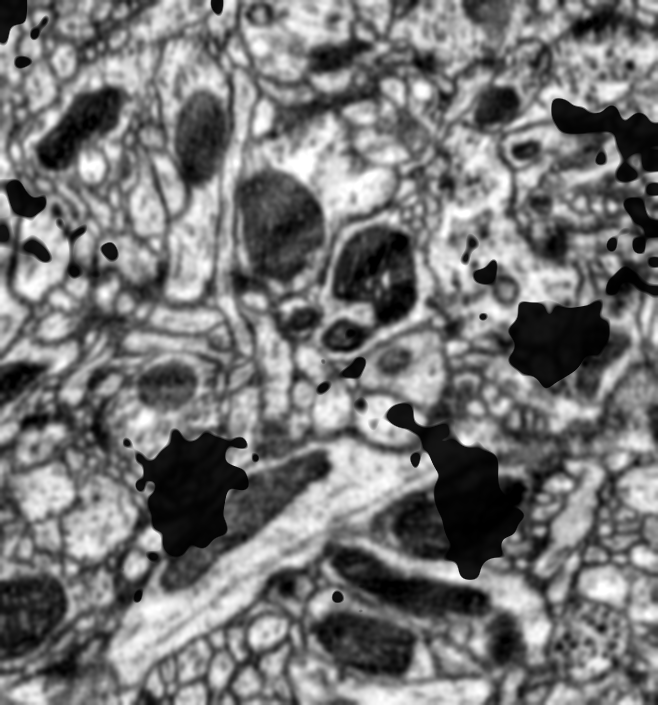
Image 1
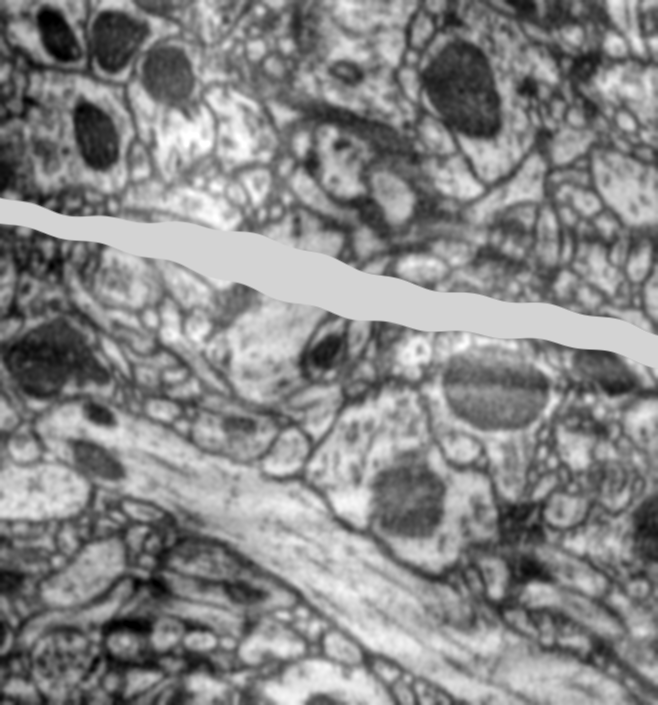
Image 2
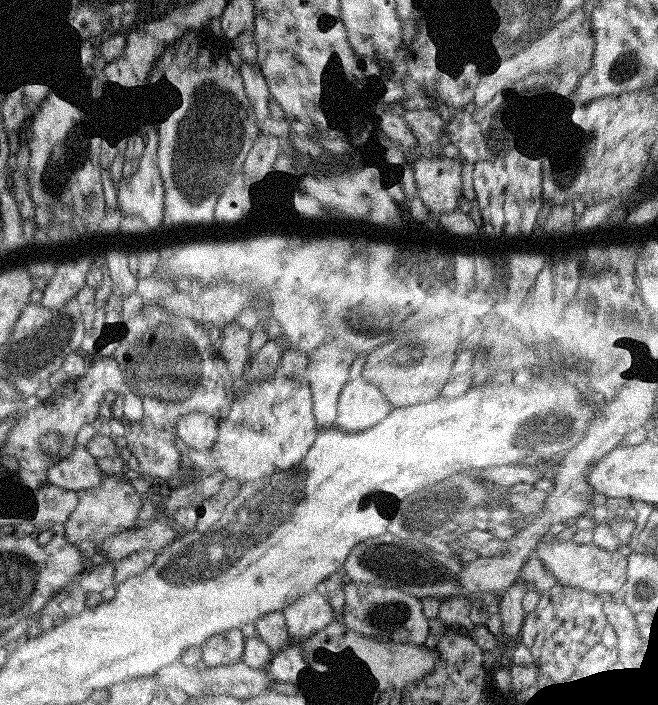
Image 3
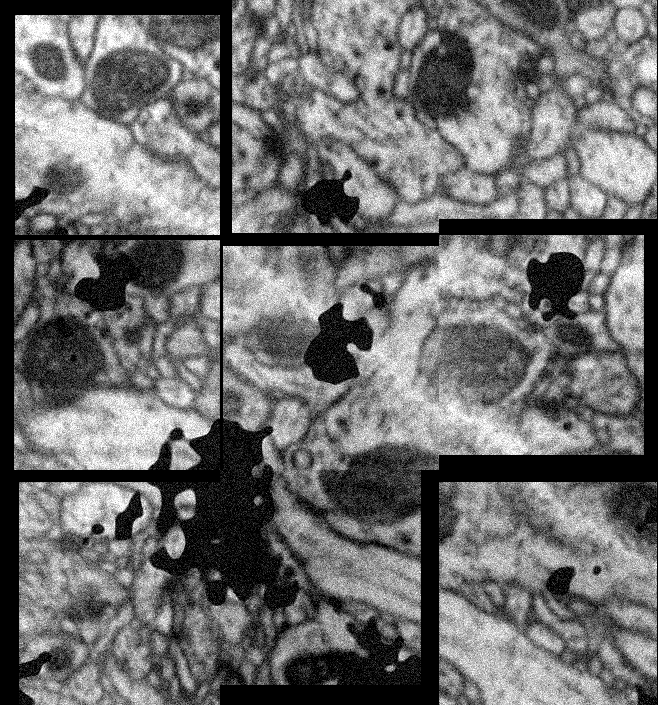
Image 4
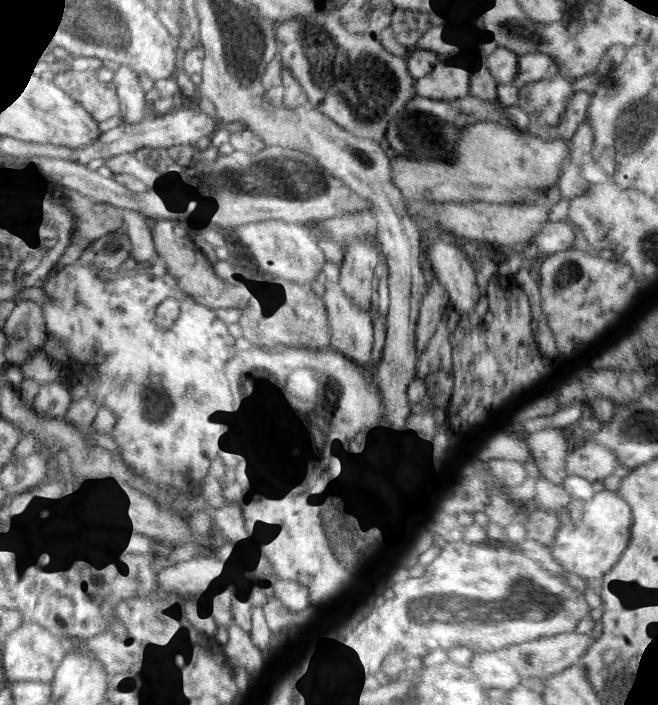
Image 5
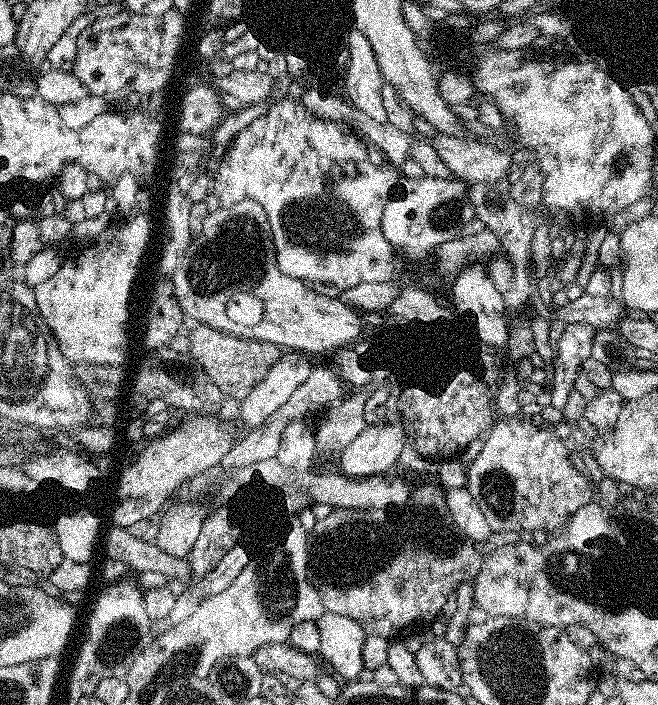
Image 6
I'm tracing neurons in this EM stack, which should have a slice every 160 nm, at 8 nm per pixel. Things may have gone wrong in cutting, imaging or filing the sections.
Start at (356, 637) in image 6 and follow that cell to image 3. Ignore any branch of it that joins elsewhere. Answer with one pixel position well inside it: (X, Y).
(308, 613)

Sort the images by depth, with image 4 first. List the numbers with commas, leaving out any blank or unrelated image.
4, 2, 3, 1, 5, 6

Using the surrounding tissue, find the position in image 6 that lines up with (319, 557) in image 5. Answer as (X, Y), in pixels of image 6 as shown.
(307, 159)

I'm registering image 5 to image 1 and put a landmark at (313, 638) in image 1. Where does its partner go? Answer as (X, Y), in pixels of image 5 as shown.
(391, 73)

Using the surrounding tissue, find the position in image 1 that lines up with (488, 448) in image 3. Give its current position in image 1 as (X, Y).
(510, 462)

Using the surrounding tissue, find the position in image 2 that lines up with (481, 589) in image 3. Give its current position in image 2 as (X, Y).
(162, 616)

